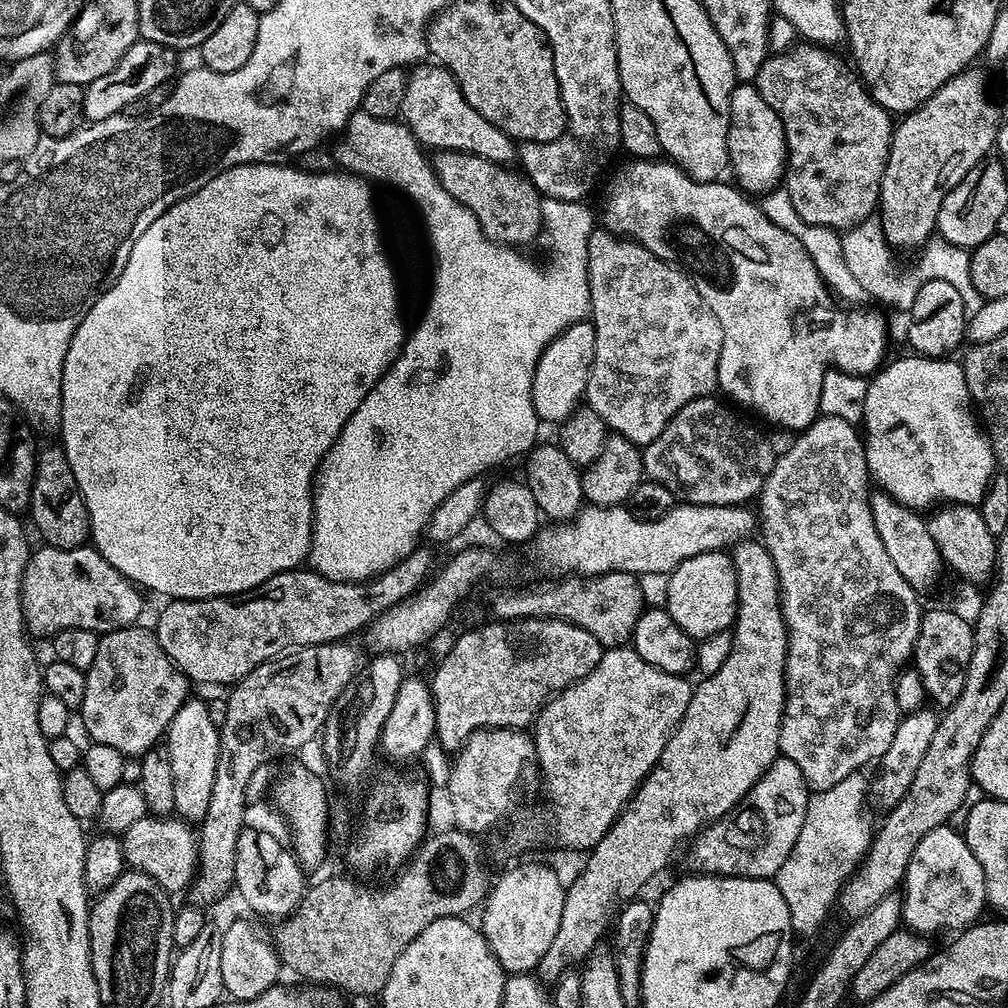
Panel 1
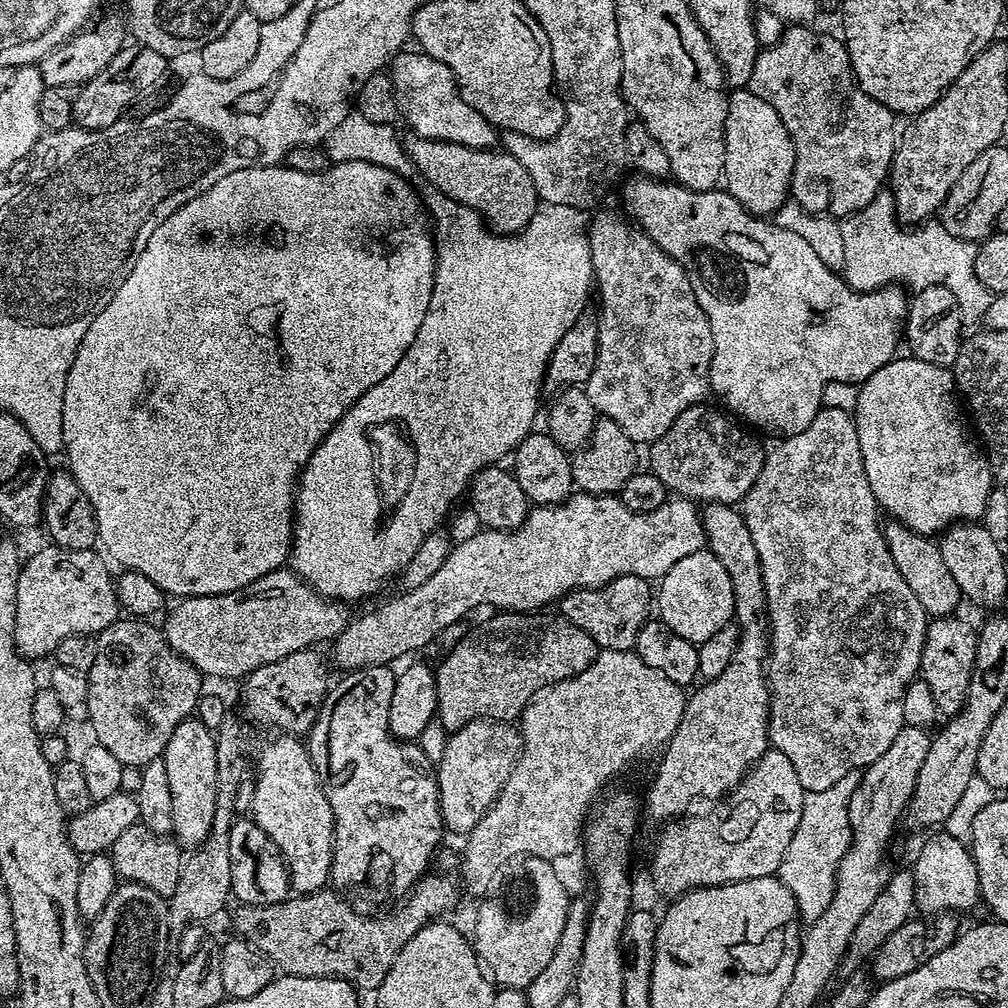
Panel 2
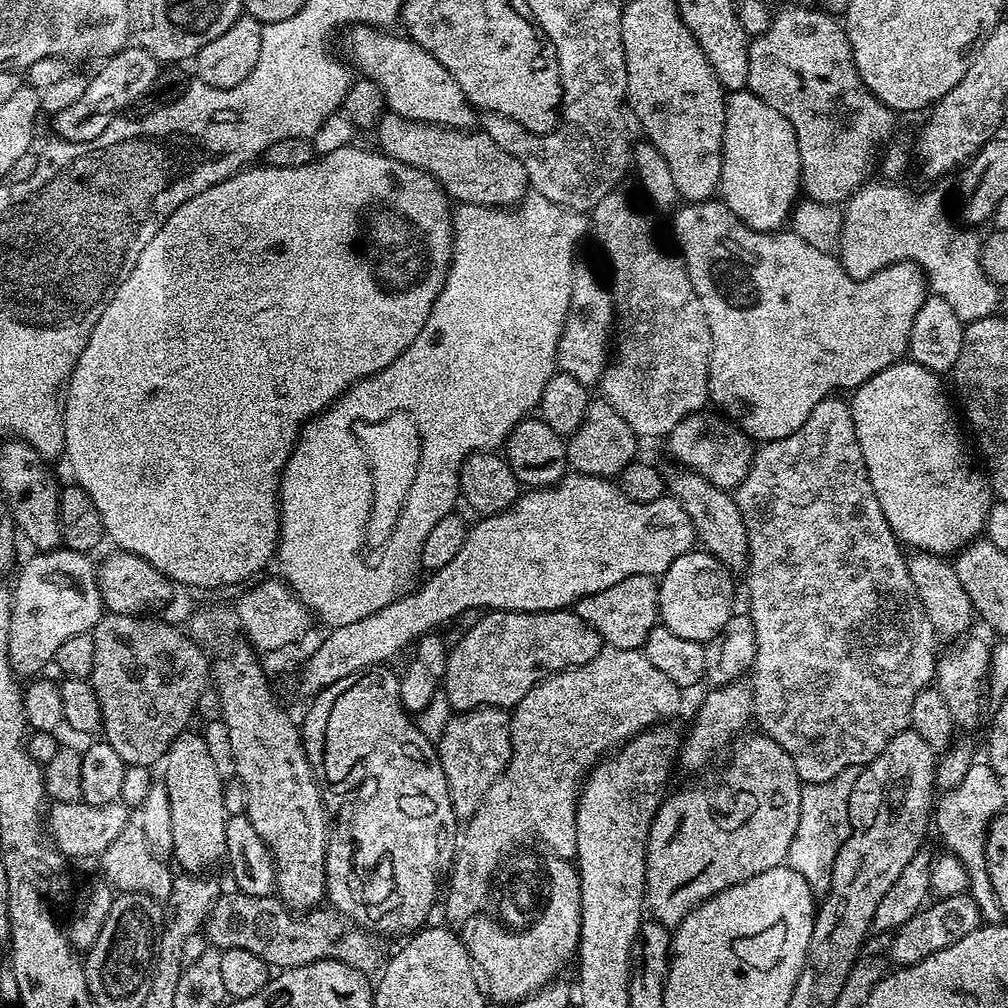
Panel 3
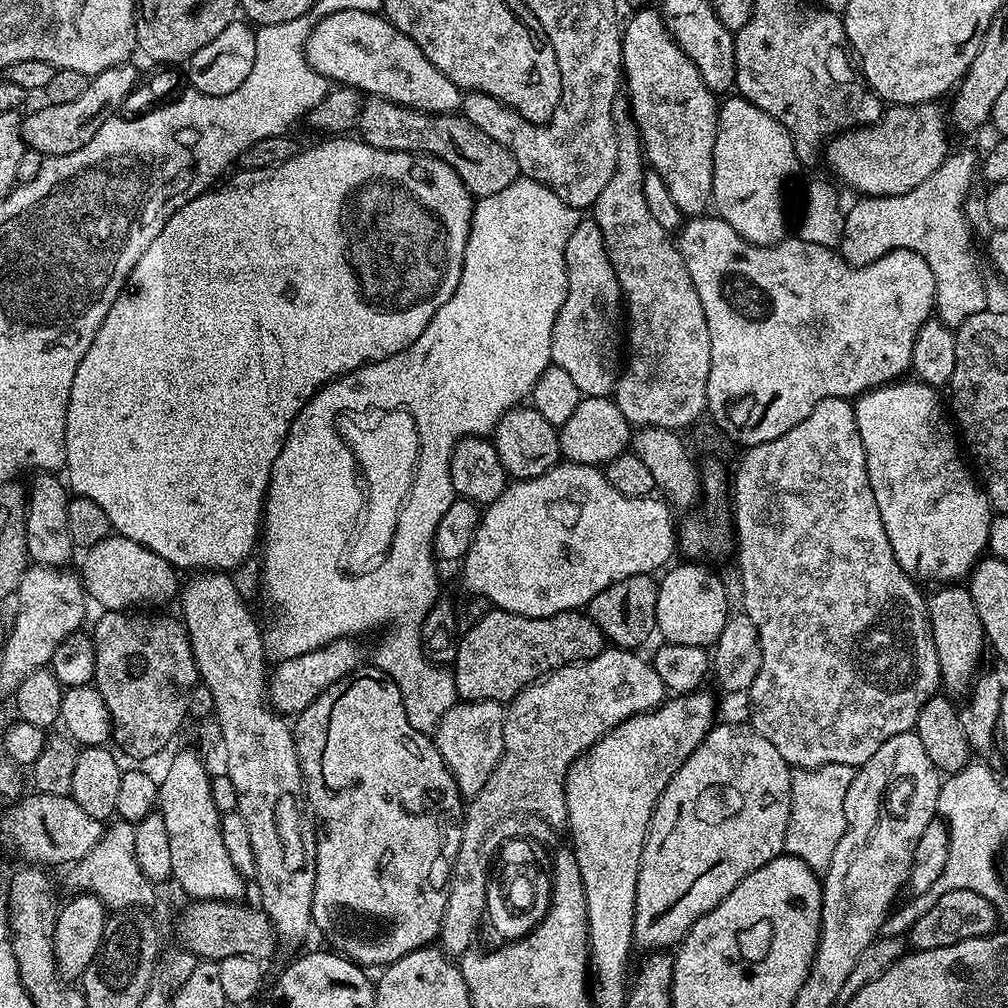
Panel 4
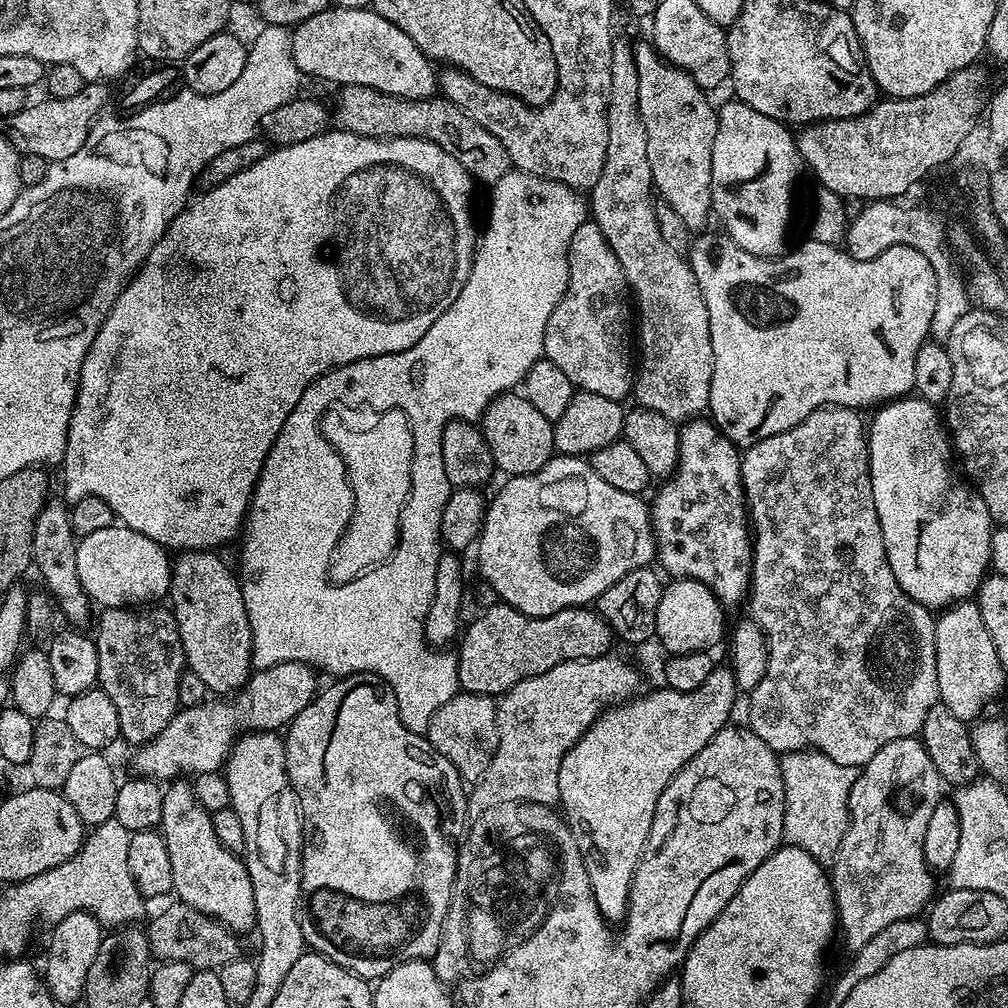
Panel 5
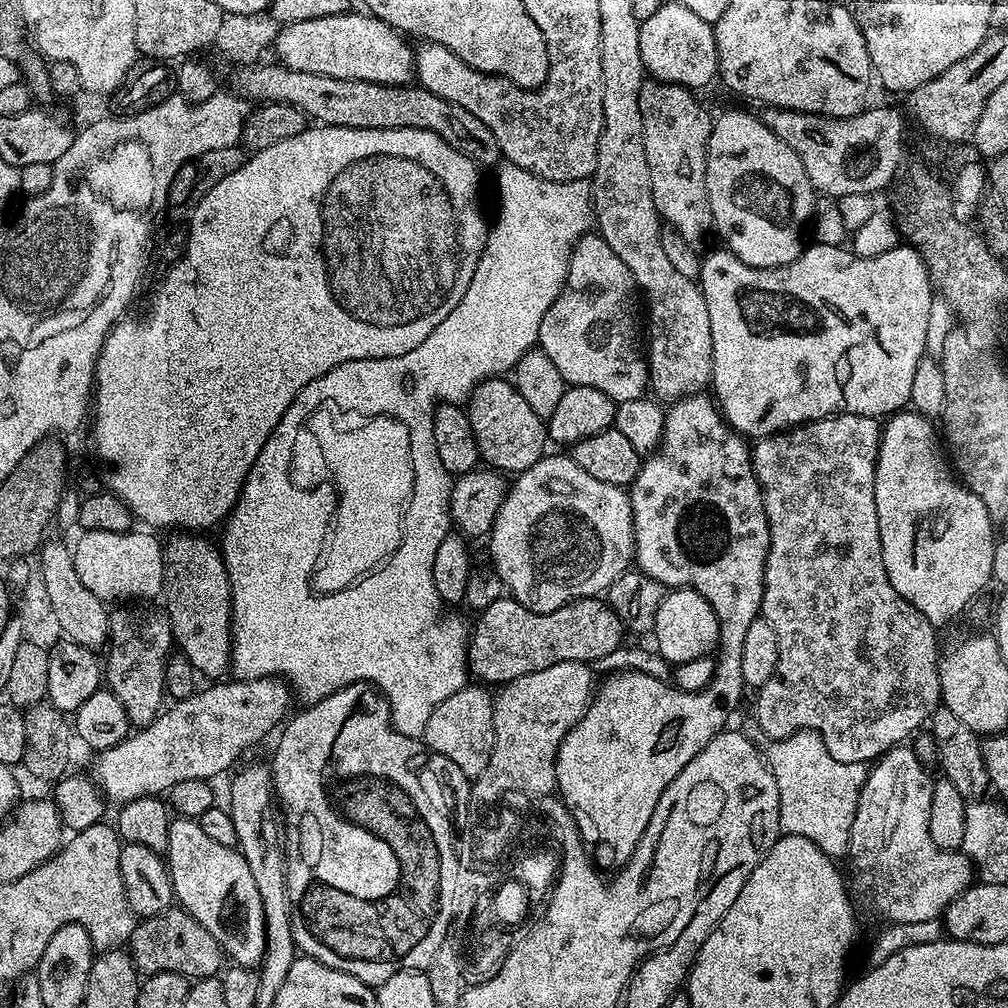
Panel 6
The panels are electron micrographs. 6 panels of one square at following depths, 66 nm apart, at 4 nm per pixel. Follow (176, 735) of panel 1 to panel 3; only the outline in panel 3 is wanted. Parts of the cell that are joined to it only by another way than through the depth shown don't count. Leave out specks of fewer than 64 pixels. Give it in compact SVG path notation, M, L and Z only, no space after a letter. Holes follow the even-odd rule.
M192 730L176 738L162 760L162 783L170 796L171 831L174 834L172 856L188 874L204 874L215 860L223 861L226 850L226 822L224 785L216 760L208 744Z

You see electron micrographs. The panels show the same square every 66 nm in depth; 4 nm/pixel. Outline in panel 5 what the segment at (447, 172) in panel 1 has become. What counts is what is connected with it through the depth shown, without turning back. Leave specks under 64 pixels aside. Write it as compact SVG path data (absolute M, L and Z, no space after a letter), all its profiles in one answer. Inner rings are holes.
M353 84L343 85L337 92L340 93L336 96L336 108L334 104L334 120L345 132L379 140L407 136L429 140L442 146L450 158L458 158L473 181L480 183L481 180L485 186L496 184L498 178L510 171L506 146L502 146L502 142L498 142L498 138L494 138L486 126L478 126L478 122L474 122L474 118L470 118L470 114L466 114L466 110L454 102L436 96L426 100L398 98L370 86Z

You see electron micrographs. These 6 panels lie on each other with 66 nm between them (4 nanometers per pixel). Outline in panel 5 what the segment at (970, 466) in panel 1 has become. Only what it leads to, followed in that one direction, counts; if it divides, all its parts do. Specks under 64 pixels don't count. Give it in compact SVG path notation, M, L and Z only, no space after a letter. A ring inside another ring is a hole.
M901 398L877 407L871 416L866 428L870 486L874 510L878 510L878 522L882 526L886 558L898 586L914 602L929 610L943 610L949 604L975 597L990 568L990 534L994 521L980 493L963 479L960 481L952 469L954 449L937 405L919 398Z

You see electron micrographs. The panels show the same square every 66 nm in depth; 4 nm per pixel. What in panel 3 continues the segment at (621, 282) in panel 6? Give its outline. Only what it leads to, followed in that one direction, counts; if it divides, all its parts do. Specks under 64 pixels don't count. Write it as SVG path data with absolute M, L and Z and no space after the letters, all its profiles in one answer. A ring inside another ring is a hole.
M577 267L572 275L570 310L558 342L556 362L559 371L578 378L589 386L599 385L600 377L610 363L610 341L614 336L616 305L607 283L596 277L592 268Z

